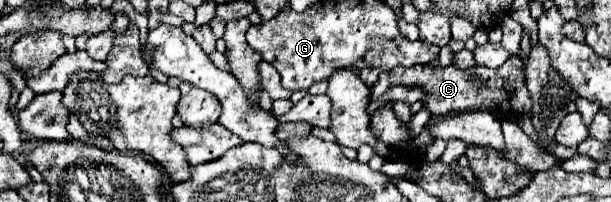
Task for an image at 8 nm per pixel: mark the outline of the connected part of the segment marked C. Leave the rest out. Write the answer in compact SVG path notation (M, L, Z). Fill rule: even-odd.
M511 56L501 68L483 68L475 66L469 70L459 70L457 66L411 66L403 68L397 66L395 70L383 72L379 80L371 86L369 98L375 100L383 96L387 90L395 86L405 86L405 88L419 88L427 94L423 100L423 108L427 108L431 114L447 114L447 112L467 112L471 108L481 108L491 114L495 114L499 120L505 120L511 112L511 118L519 116L533 116L531 110L531 98L525 88L525 76L523 76L523 64L519 56Z

